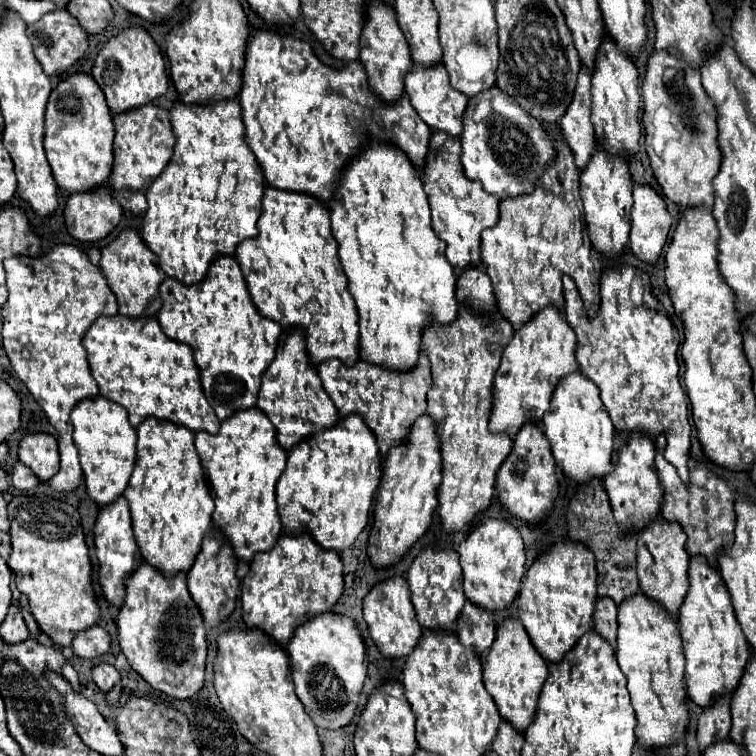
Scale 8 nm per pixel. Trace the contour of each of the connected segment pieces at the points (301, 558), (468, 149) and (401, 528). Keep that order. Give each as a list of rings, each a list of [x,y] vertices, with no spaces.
[[[303,531],[301,535],[281,533],[281,537],[277,539],[277,543],[271,551],[255,553],[255,557],[249,565],[249,573],[241,581],[243,621],[245,621],[247,627],[259,627],[259,629],[267,631],[273,637],[273,641],[277,641],[279,645],[285,647],[289,637],[293,635],[293,629],[299,623],[305,623],[307,619],[315,617],[317,613],[323,613],[323,611],[331,609],[337,603],[337,599],[341,597],[341,593],[343,593],[341,555],[337,551],[323,549],[307,531]]]
[[[491,87],[489,91],[479,93],[479,97],[469,99],[463,115],[461,145],[465,175],[473,181],[481,181],[483,189],[499,199],[531,193],[537,177],[551,157],[555,157],[555,141],[551,135],[547,137],[541,121],[515,105],[499,87]]]
[[[429,413],[417,417],[409,437],[391,447],[383,461],[383,477],[375,501],[377,543],[369,545],[369,557],[375,567],[387,567],[401,559],[409,547],[427,531],[437,507],[437,489],[443,479],[443,457],[439,455],[439,435]]]

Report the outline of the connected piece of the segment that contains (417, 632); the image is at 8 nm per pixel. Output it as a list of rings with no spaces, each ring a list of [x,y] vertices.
[[[395,575],[391,579],[373,585],[369,595],[363,599],[363,617],[369,625],[369,635],[385,657],[405,657],[417,645],[421,637],[421,625],[411,605],[411,591],[405,577]]]

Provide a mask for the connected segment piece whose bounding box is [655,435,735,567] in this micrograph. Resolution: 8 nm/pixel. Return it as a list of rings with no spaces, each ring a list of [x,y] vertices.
[[[665,435],[655,437],[657,443],[657,457],[655,457],[655,467],[657,467],[657,477],[663,485],[663,503],[661,503],[661,515],[669,521],[679,521],[687,533],[687,553],[689,555],[703,555],[707,561],[715,567],[717,565],[717,555],[721,549],[733,541],[733,531],[735,531],[735,497],[733,491],[729,489],[727,481],[721,479],[717,473],[713,473],[705,463],[697,463],[695,467],[689,469],[689,481],[681,481],[677,469],[663,457],[663,449],[667,445]]]

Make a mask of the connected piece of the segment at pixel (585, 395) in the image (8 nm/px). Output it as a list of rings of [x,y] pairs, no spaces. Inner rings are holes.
[[[575,371],[559,381],[541,421],[541,429],[551,443],[557,465],[577,483],[587,483],[591,477],[605,477],[613,469],[611,453],[615,427],[611,425],[609,413],[603,409],[599,387],[593,385],[593,381],[587,381],[583,373]]]

